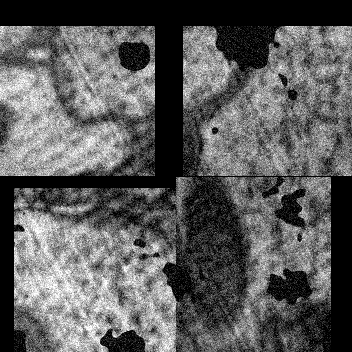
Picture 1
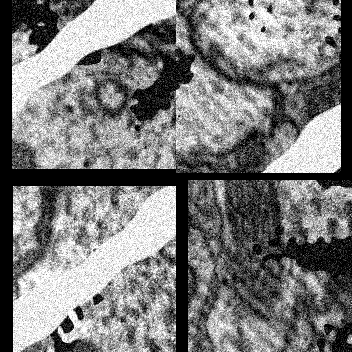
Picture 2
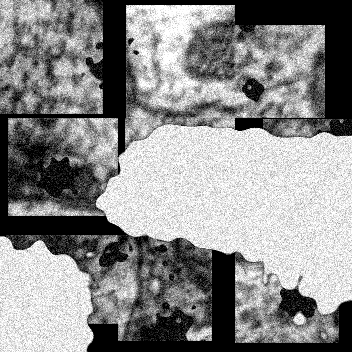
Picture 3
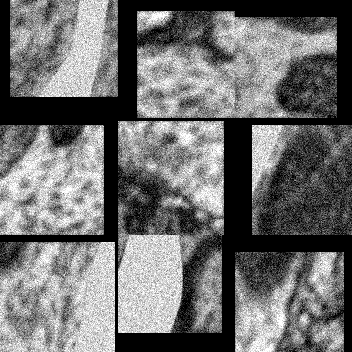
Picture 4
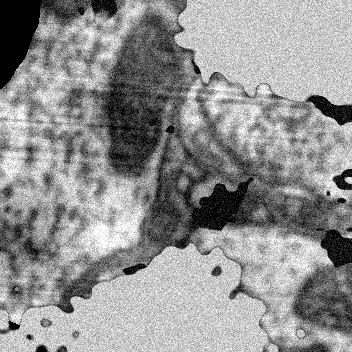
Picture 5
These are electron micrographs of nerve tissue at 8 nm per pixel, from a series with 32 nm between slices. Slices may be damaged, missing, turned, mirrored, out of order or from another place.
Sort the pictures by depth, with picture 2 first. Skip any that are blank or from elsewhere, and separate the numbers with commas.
2, 5, 1, 4, 3

